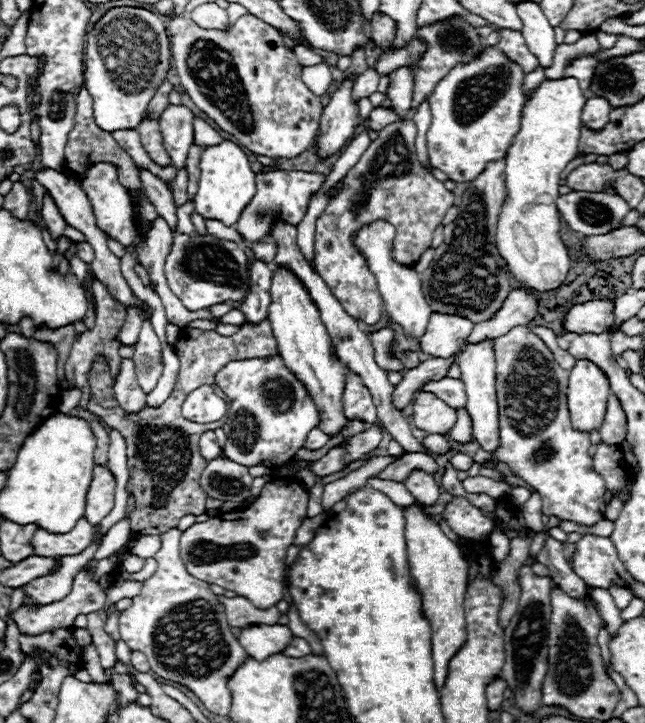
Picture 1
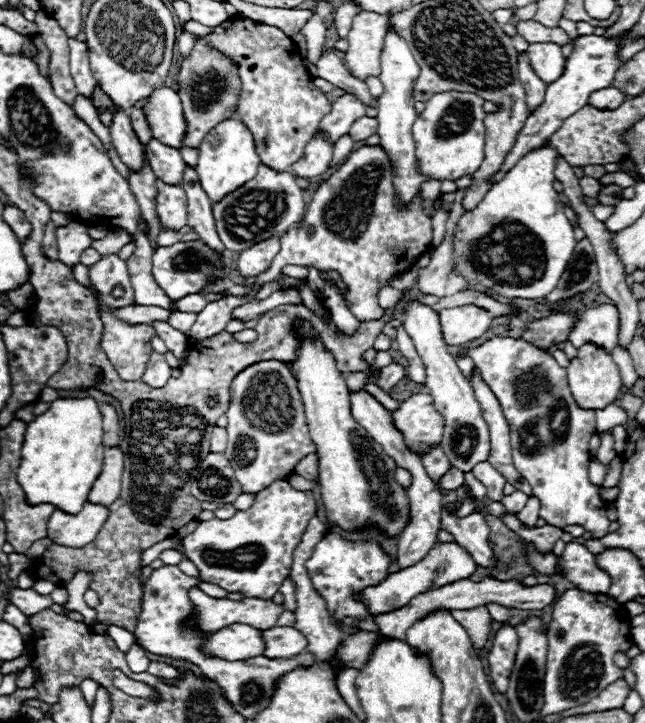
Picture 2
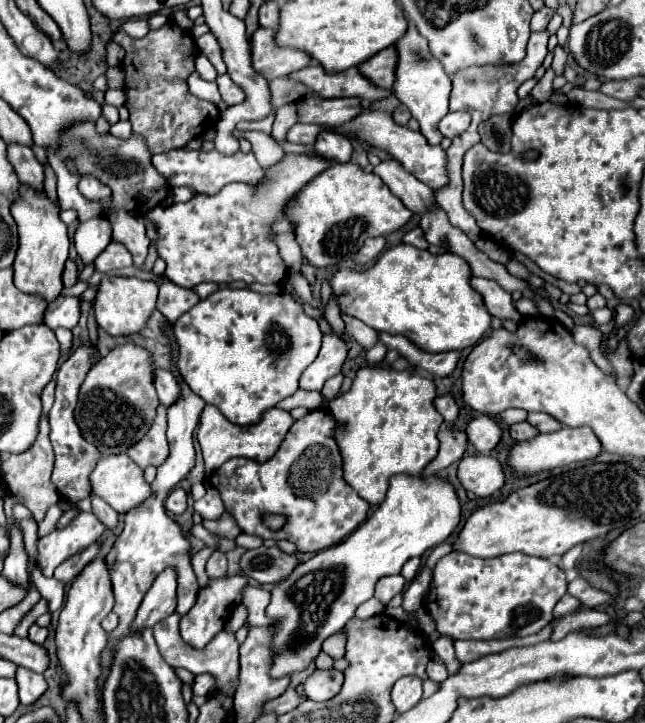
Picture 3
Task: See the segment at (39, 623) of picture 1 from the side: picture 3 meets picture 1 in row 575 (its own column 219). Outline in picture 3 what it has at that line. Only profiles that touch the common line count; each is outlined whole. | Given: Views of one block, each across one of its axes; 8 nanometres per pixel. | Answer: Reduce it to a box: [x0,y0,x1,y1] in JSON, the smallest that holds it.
[216,74,244,106]

